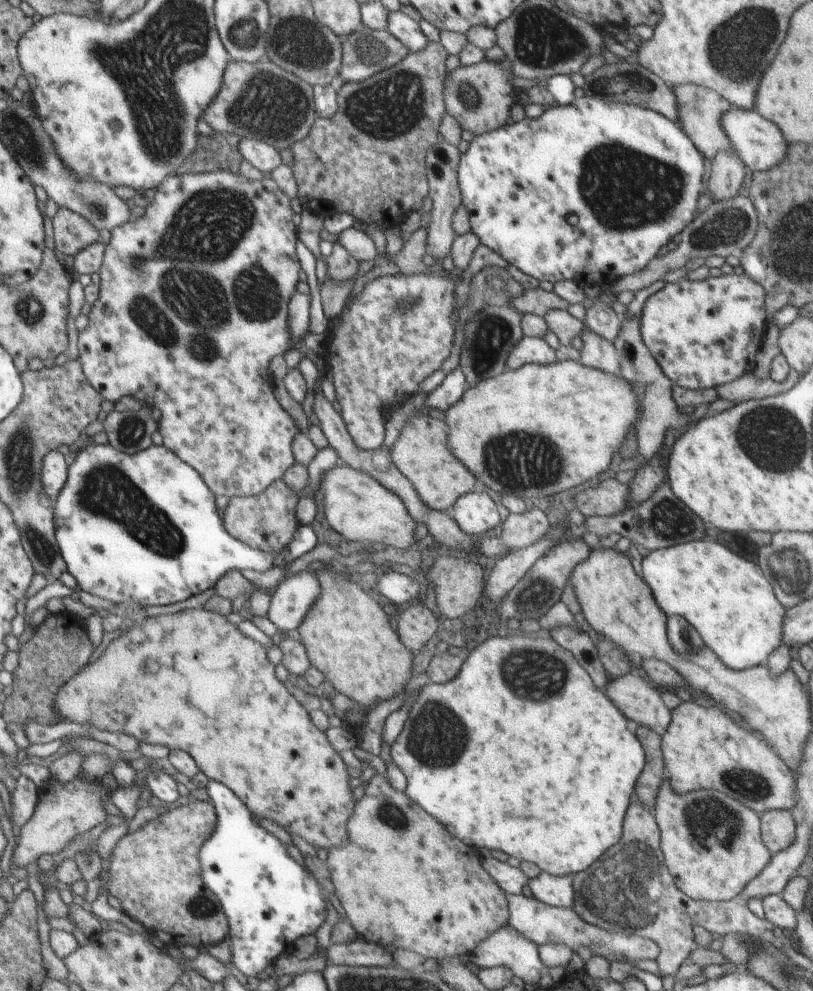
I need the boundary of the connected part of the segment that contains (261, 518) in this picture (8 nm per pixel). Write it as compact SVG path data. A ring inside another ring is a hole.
M283 479L275 480L264 492L256 496L231 498L224 509L224 528L227 528L236 540L250 545L250 548L270 554L280 552L297 534L300 525L296 518L298 499L298 493L288 488Z

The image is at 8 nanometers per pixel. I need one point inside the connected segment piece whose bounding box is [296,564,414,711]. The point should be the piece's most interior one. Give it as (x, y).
(347, 635)

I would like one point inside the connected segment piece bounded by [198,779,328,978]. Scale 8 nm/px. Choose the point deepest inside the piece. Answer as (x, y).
(270, 898)

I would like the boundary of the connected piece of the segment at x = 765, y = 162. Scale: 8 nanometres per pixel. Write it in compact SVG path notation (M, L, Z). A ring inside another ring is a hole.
M730 107L726 114L722 114L722 128L728 136L732 147L741 154L742 162L752 172L769 173L779 165L787 161L788 142L784 140L780 128L773 122L766 120L753 110L742 110L742 108Z

